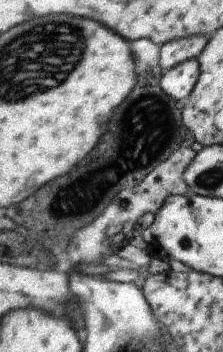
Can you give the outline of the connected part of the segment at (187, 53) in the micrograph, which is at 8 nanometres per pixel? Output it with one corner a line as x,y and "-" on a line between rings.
185,37
185,39
177,39
177,41
169,41
165,45
161,45
159,49
159,61
157,69
169,69
173,66
187,61
189,59
196,59
196,57
203,51
205,45
205,37

